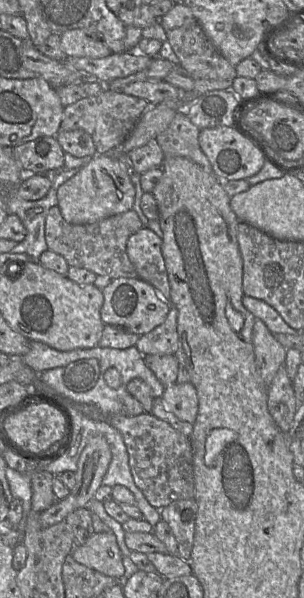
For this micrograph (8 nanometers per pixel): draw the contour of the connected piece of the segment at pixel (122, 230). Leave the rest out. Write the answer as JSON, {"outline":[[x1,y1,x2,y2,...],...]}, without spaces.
{"outline":[[54,206,45,219,45,241,48,250,61,255,70,267,84,268,111,279,135,278,137,272,128,258,126,245,129,237,142,227,141,219,133,209,92,224,74,225,65,221,59,208]]}

